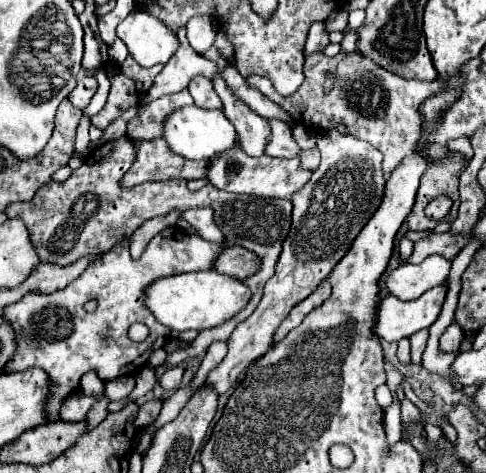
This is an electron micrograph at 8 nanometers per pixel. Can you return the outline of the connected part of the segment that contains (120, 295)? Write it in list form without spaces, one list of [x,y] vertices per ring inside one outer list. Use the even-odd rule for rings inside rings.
[[[166,228],[158,232],[144,254],[138,260],[130,258],[128,240],[118,242],[108,254],[102,254],[80,278],[70,282],[64,290],[56,294],[28,294],[20,302],[6,306],[4,316],[16,330],[18,354],[4,372],[18,372],[30,366],[46,370],[52,378],[52,398],[48,402],[48,420],[58,420],[58,412],[66,394],[78,388],[82,374],[96,370],[98,376],[108,382],[122,374],[138,374],[154,350],[162,348],[170,338],[172,330],[160,326],[148,306],[144,306],[146,290],[156,278],[168,278],[172,274],[210,270],[222,250],[224,242],[204,242],[204,238],[194,234],[184,234],[178,228]],[[96,300],[98,308],[86,312],[84,304]],[[142,322],[150,328],[150,336],[144,342],[132,342],[128,338],[128,328]]]

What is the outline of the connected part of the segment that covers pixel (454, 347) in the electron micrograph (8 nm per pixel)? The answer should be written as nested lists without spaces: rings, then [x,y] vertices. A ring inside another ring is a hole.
[[[452,322],[446,328],[446,332],[440,336],[440,350],[460,354],[460,340],[464,340],[464,330],[460,330],[460,326],[456,326],[456,322]]]

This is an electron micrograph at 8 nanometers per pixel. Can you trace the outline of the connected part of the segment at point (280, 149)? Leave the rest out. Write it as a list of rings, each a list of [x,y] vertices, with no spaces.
[[[268,120],[268,124],[272,130],[272,136],[268,140],[266,154],[274,156],[274,158],[296,158],[300,148],[296,146],[296,142],[292,138],[290,126],[280,120]]]

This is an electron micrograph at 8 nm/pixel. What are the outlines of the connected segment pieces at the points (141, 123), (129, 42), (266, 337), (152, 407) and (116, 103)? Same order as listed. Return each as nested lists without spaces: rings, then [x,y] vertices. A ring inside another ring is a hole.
[[[188,90],[152,100],[150,104],[144,106],[144,110],[136,118],[128,122],[126,134],[136,134],[136,138],[162,138],[164,118],[168,118],[172,110],[178,110],[188,104],[192,104],[192,96]]]
[[[132,10],[126,20],[122,20],[116,28],[116,36],[126,44],[130,56],[144,68],[166,64],[180,44],[170,28],[142,10]]]
[[[338,130],[320,132],[318,150],[322,154],[320,166],[314,170],[310,182],[292,196],[292,226],[284,240],[276,274],[266,282],[264,296],[256,310],[244,322],[240,322],[240,326],[236,326],[228,338],[226,358],[208,374],[208,384],[212,384],[220,394],[224,394],[238,380],[250,362],[266,354],[266,350],[272,346],[276,326],[280,326],[286,314],[290,314],[292,306],[300,304],[320,286],[330,270],[344,258],[352,240],[380,206],[386,186],[380,150],[356,140],[354,136],[344,136]]]
[[[160,399],[151,400],[141,406],[134,427],[136,429],[150,425],[159,415],[163,406],[163,401]]]
[[[116,74],[114,78],[110,78],[110,82],[112,82],[112,88],[110,88],[104,110],[100,110],[96,116],[92,116],[92,124],[100,130],[108,128],[116,118],[120,118],[128,108],[136,106],[136,102],[138,102],[136,86],[130,78]]]

